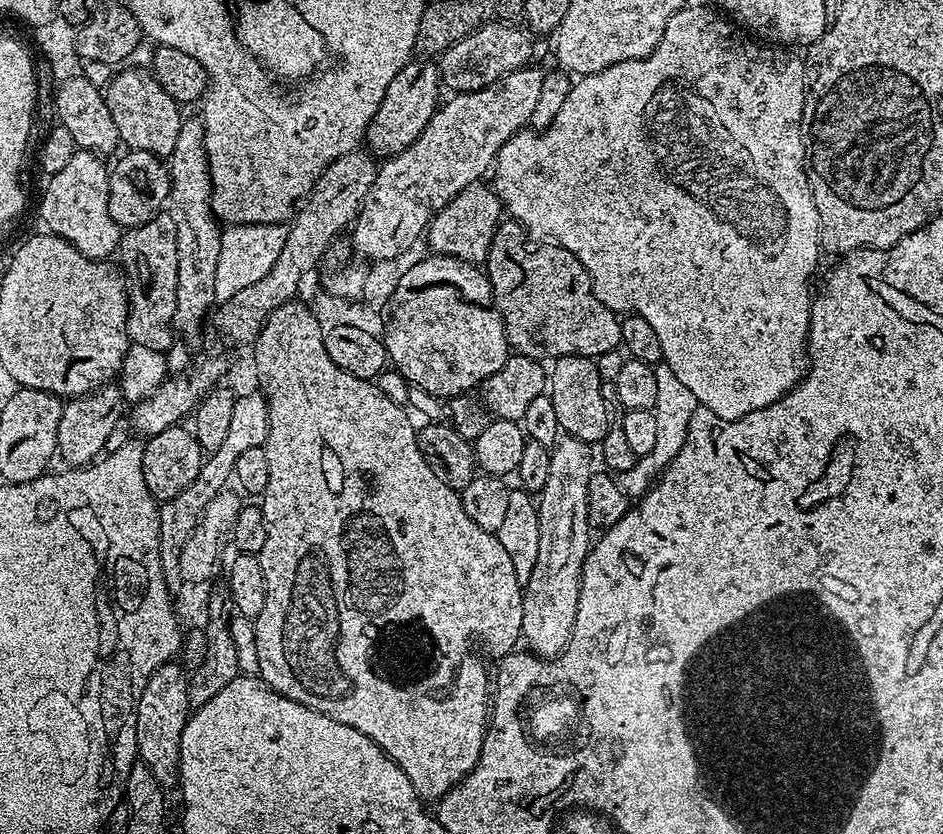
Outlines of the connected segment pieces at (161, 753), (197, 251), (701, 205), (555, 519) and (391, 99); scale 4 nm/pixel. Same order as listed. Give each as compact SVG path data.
M168 661L160 666L150 676L150 686L142 698L140 713L136 715L138 756L164 784L174 782L176 756L178 756L178 732L185 729L185 724L192 712L189 706L188 677L187 669L177 661Z
M192 118L192 120L185 119L183 123L181 123L180 129L178 130L178 142L174 142L174 150L172 151L171 156L167 157L166 167L168 169L168 181L172 183L170 186L170 190L168 191L168 202L166 205L166 210L170 214L170 222L174 222L174 230L176 231L176 265L178 266L178 282L176 283L176 309L174 310L174 318L172 319L172 327L174 329L175 335L179 337L179 339L185 340L188 343L189 347L192 350L198 349L197 347L200 344L200 339L204 336L204 324L206 328L206 321L209 319L210 313L213 311L214 305L217 303L215 298L215 274L217 271L217 263L218 263L218 254L219 254L219 246L220 246L220 236L221 236L221 225L218 223L216 219L216 215L212 213L212 179L210 178L210 170L208 169L208 155L206 154L206 142L204 141L204 124L198 118Z
M686 6L666 22L666 30L662 34L662 42L658 42L656 49L644 60L627 60L618 62L606 70L598 70L589 76L579 77L571 85L566 102L558 112L558 116L544 131L521 130L515 132L511 138L504 143L502 150L498 150L494 161L494 175L491 177L490 184L494 189L496 197L500 199L503 211L511 219L516 220L523 226L524 231L537 242L547 242L557 244L560 248L570 250L582 262L582 266L588 272L592 279L592 289L598 298L609 308L611 312L617 314L631 314L646 318L650 322L650 330L658 334L658 342L662 345L663 363L674 370L674 374L694 394L699 407L710 410L718 414L718 418L723 420L737 420L754 410L762 410L770 406L775 400L782 399L788 391L795 388L800 380L806 375L808 363L808 327L810 326L810 314L812 313L813 293L808 293L808 279L816 272L816 263L822 257L820 247L820 223L818 222L818 206L814 206L814 198L810 190L808 181L808 169L806 167L806 157L804 154L804 136L800 133L800 123L804 113L804 98L806 95L806 76L804 80L804 68L800 65L800 60L796 56L791 56L791 51L785 50L780 46L769 46L764 42L757 42L751 35L745 34L731 19L725 18L719 11L711 7L692 8Z
M561 435L548 454L546 486L538 493L538 558L530 580L522 585L522 630L527 651L555 658L570 642L580 601L580 575L588 557L588 495L594 471L593 445Z
M416 58L405 64L402 70L398 70L394 82L386 86L378 114L374 114L366 133L367 147L380 158L397 156L402 150L406 150L406 146L413 144L418 134L426 130L430 118L436 113L442 100L440 92L442 93L440 70L431 59Z

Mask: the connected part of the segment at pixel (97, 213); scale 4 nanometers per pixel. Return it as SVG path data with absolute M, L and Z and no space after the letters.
M78 150L62 170L51 173L47 177L48 185L40 196L40 220L53 236L61 236L70 246L91 260L108 260L119 249L122 230L114 218L110 218L110 182L108 181L109 165L103 164L101 157L95 152Z

